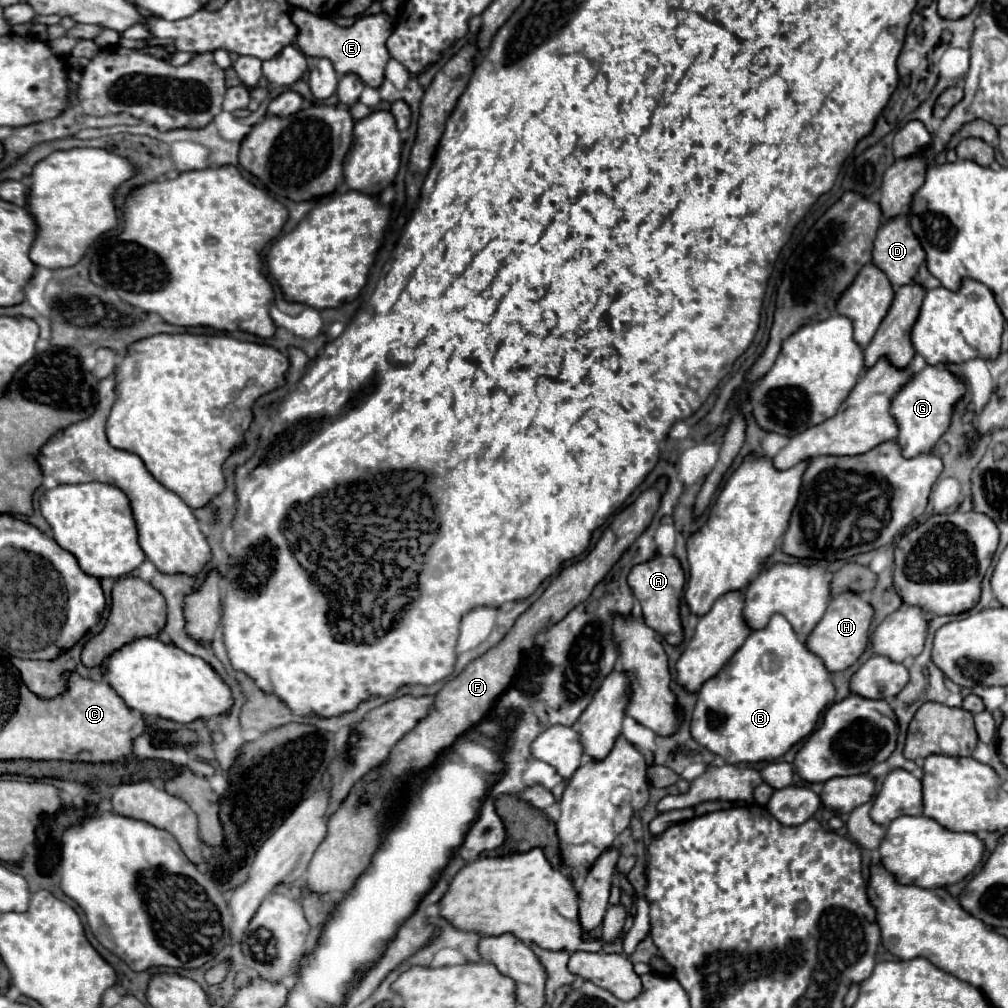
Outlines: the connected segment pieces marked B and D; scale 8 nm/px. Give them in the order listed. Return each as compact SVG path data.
M775 613L767 627L753 631L719 673L701 685L691 719L691 735L699 745L721 755L727 763L773 761L785 755L797 741L813 733L821 713L833 703L833 699L835 685L821 657L807 649L781 613Z
M907 215L893 217L881 225L873 245L873 263L887 273L893 285L911 283L923 261L925 249L911 231Z

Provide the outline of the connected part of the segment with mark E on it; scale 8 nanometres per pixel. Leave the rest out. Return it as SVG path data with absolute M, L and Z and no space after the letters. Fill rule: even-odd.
M295 9L291 15L291 21L297 27L295 41L305 55L327 57L327 59L331 59L331 63L339 75L355 73L369 87L379 87L383 83L383 79L385 79L383 71L391 57L385 47L385 41L389 39L389 35L395 29L395 23L387 13L365 15L365 17L359 17L351 27L339 27L327 17L319 17L305 9Z

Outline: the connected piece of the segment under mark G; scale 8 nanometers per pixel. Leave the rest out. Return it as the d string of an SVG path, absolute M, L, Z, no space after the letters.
M927 365L921 373L913 375L909 383L893 397L891 413L899 423L899 437L897 441L903 447L905 457L915 457L919 453L927 453L939 437L949 429L951 415L957 401L963 399L967 387L963 379L951 373L945 365Z

